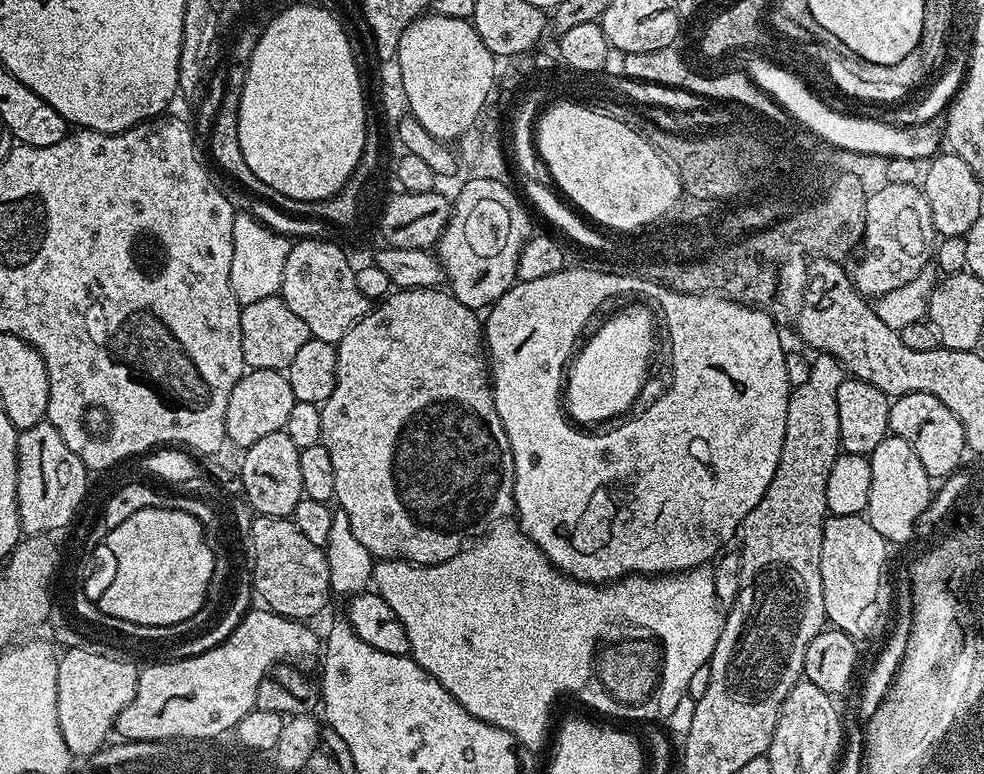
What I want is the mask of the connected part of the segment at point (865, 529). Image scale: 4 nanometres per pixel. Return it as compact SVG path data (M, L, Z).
M829 515L822 530L822 602L827 623L841 628L857 642L868 640L880 632L880 619L884 612L876 603L880 600L880 583L884 580L884 567L888 564L890 545L870 526L863 515Z

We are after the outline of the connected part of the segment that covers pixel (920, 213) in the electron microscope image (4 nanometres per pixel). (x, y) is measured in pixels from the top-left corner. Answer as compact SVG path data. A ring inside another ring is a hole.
M883 183L878 190L867 195L865 222L860 245L856 246L854 253L847 263L852 284L866 298L879 298L896 290L900 286L908 285L910 281L925 271L933 256L938 233L933 224L930 213L930 204L926 200L923 189L919 185L908 183Z

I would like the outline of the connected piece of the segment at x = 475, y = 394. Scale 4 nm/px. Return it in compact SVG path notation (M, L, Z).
M401 288L379 301L336 345L336 357L338 358L336 385L334 386L334 394L330 394L330 398L326 398L326 402L320 405L320 413L322 414L320 443L326 446L326 450L330 454L330 462L334 466L335 503L340 503L337 504L339 511L344 512L346 518L350 518L350 530L354 530L354 538L358 538L358 542L362 542L362 546L366 546L366 550L370 550L370 554L374 558L380 560L410 560L413 564L441 564L450 558L454 558L454 554L458 554L461 548L465 547L469 542L483 536L499 520L509 519L513 515L516 507L512 497L512 491L514 490L514 458L510 450L510 442L506 438L506 430L502 426L502 418L498 418L498 410L494 406L494 398L490 387L490 364L486 359L484 329L481 317L476 316L479 315L473 309L462 306L462 302L458 302L458 298L453 296L451 291L441 290L440 288Z

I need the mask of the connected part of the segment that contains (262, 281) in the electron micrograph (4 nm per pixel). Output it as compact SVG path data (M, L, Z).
M237 211L232 227L232 257L230 258L230 290L241 306L259 302L262 298L277 295L282 286L282 270L286 270L286 258L293 241L280 232L267 228L248 212Z

